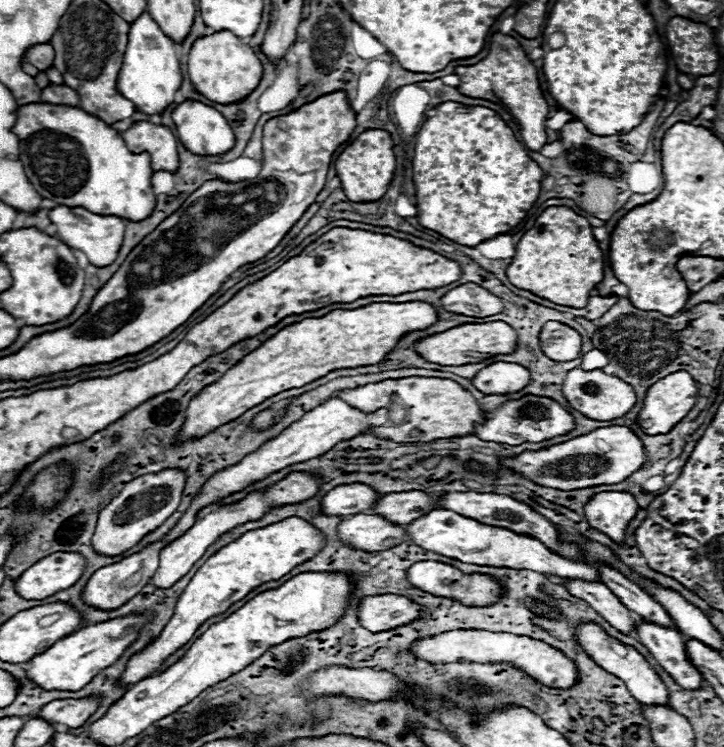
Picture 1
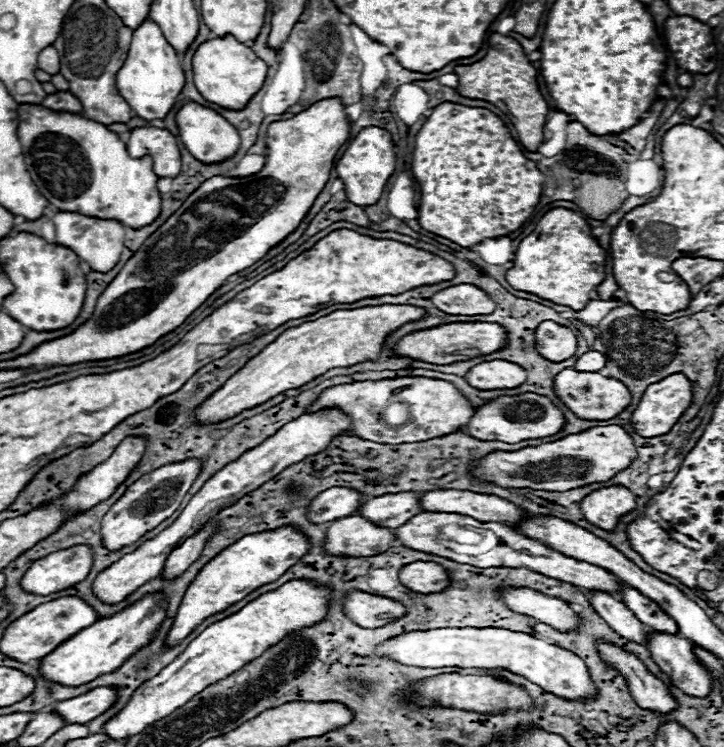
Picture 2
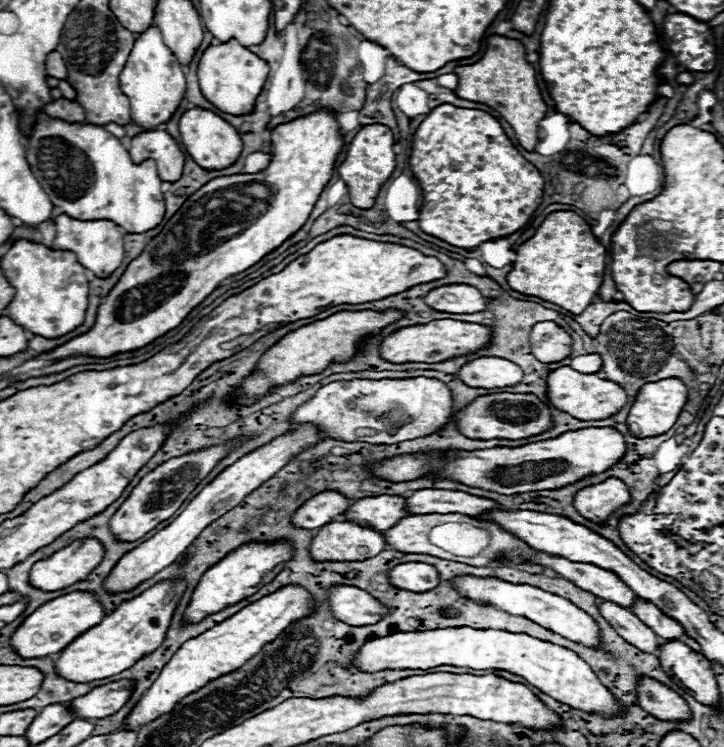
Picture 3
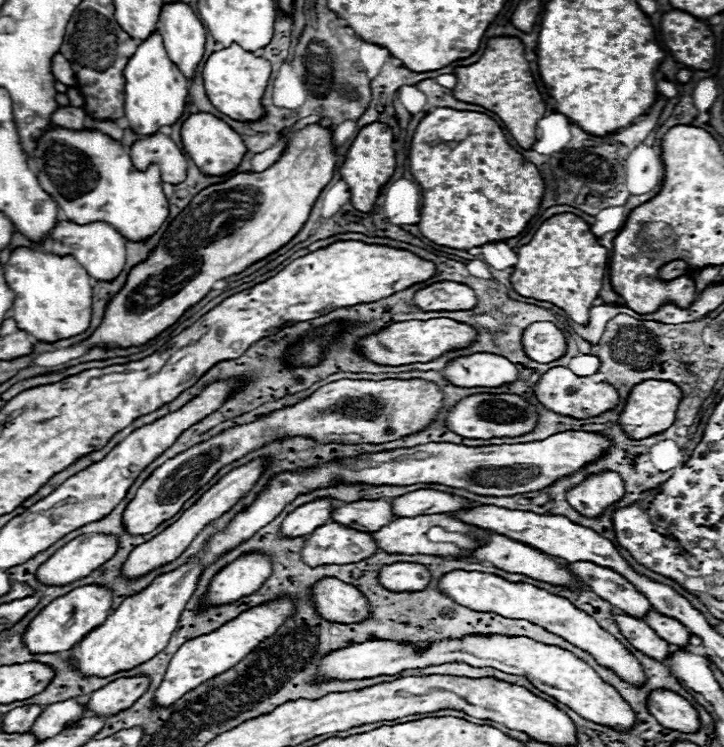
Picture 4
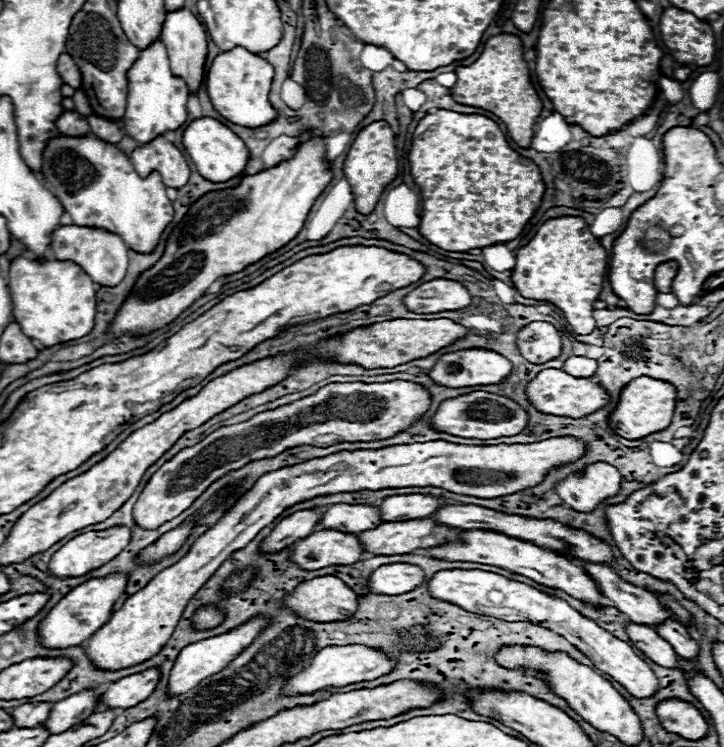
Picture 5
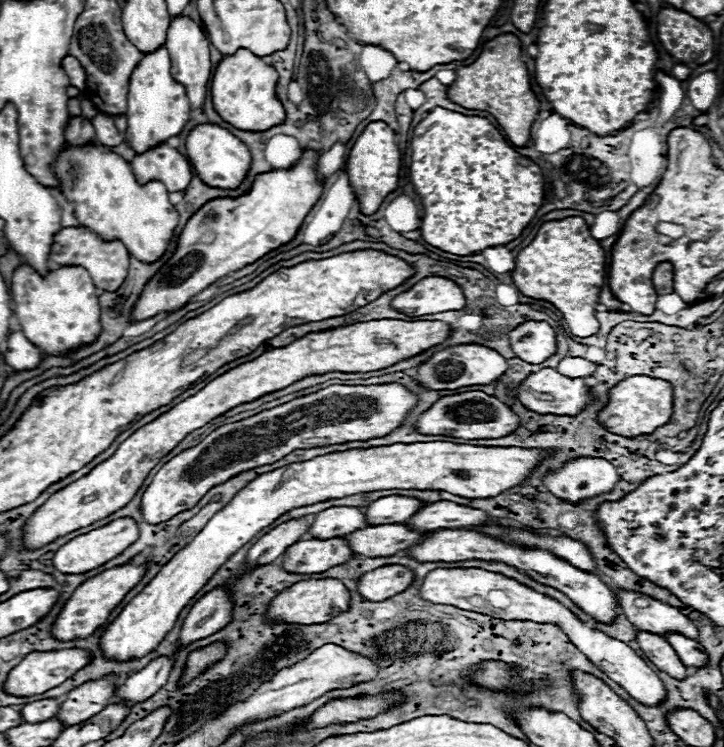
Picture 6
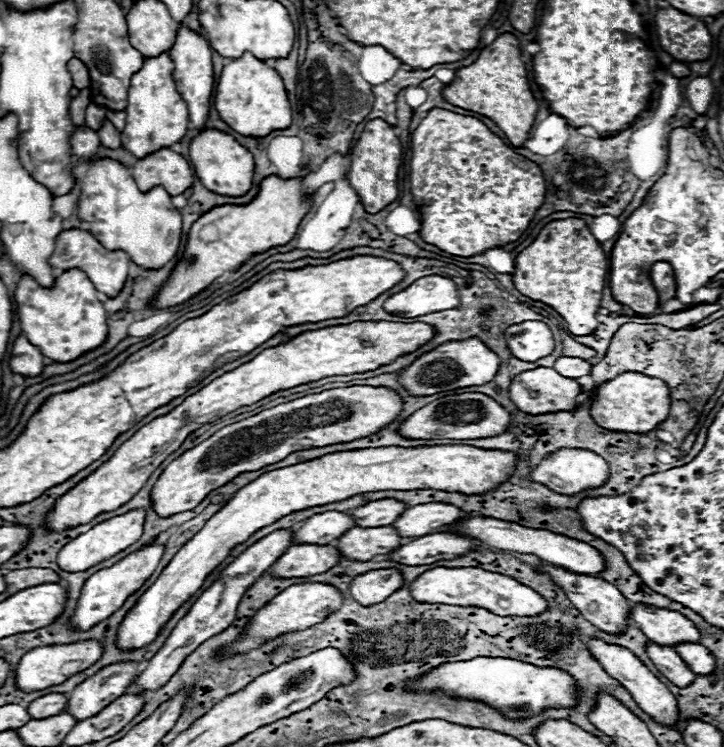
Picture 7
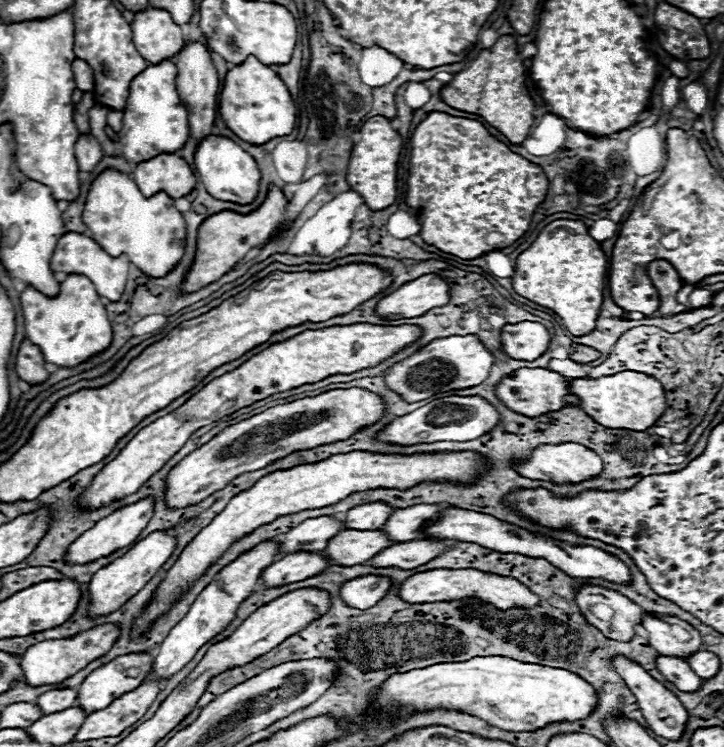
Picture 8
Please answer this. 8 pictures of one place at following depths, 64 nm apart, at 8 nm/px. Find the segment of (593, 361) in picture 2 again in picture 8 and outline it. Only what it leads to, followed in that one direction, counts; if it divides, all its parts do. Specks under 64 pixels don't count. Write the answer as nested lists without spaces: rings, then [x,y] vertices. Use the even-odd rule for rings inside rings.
[[[552,358],[550,362],[548,362],[548,368],[552,370],[552,372],[560,372],[560,376],[564,376],[564,378],[576,378],[576,376],[586,376],[586,372],[582,370],[582,364],[576,364],[576,362],[572,362],[572,360],[556,360],[556,358]]]

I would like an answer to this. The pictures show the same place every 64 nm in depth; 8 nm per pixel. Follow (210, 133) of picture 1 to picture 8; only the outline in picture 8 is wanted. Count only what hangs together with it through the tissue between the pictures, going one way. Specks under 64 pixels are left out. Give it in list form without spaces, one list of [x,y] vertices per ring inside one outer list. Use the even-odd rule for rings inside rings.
[[[208,136],[198,144],[196,152],[196,176],[210,196],[216,200],[228,200],[234,204],[252,204],[260,192],[260,170],[252,156],[244,152],[236,142],[224,136]]]

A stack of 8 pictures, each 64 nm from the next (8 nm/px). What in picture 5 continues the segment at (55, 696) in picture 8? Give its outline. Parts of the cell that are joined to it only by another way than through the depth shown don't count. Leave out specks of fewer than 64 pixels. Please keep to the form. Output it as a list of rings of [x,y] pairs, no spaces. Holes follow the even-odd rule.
[[[34,702],[34,704],[18,706],[12,712],[14,726],[18,726],[18,728],[34,728],[36,724],[42,724],[48,718],[50,710],[52,710],[50,702]]]

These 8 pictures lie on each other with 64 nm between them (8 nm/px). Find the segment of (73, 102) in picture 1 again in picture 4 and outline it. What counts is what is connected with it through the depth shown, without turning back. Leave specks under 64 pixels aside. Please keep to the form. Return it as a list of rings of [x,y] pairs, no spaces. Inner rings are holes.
[[[64,106],[64,108],[58,108],[54,114],[52,114],[52,124],[54,126],[62,126],[62,128],[68,128],[68,130],[84,130],[84,122],[86,122],[86,112],[82,108],[74,108],[74,106]]]

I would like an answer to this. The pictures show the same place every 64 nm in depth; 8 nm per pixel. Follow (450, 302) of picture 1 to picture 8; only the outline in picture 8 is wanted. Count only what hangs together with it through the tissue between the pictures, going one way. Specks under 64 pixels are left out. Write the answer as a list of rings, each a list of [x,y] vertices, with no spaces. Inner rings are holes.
[[[426,274],[384,296],[376,306],[376,314],[388,320],[416,318],[436,306],[448,304],[448,300],[448,284],[436,274]]]

